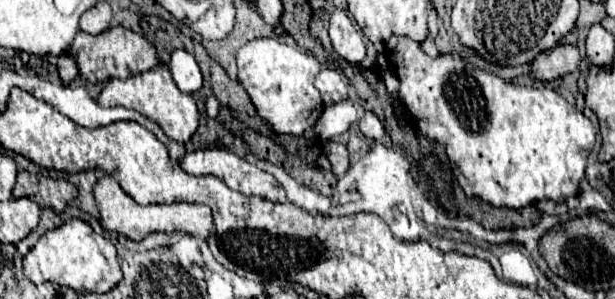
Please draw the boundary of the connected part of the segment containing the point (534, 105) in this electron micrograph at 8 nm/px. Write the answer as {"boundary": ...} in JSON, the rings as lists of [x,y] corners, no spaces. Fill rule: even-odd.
{"boundary":[[[393,35],[385,43],[385,57],[401,81],[399,99],[411,121],[425,137],[445,147],[451,165],[457,167],[457,179],[469,197],[479,197],[493,207],[521,209],[541,199],[555,203],[565,201],[577,193],[579,181],[585,175],[587,155],[595,145],[595,127],[581,111],[575,111],[559,91],[503,81],[495,73],[473,67],[459,55],[445,53],[431,59],[423,53],[419,41],[409,37]]]}

